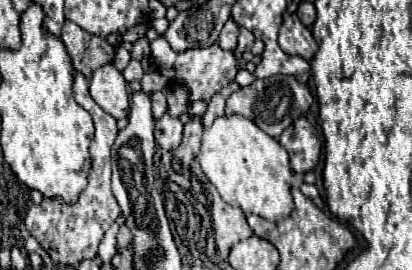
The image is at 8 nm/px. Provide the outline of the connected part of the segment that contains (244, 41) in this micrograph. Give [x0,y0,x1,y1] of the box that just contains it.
[236,28,254,52]

